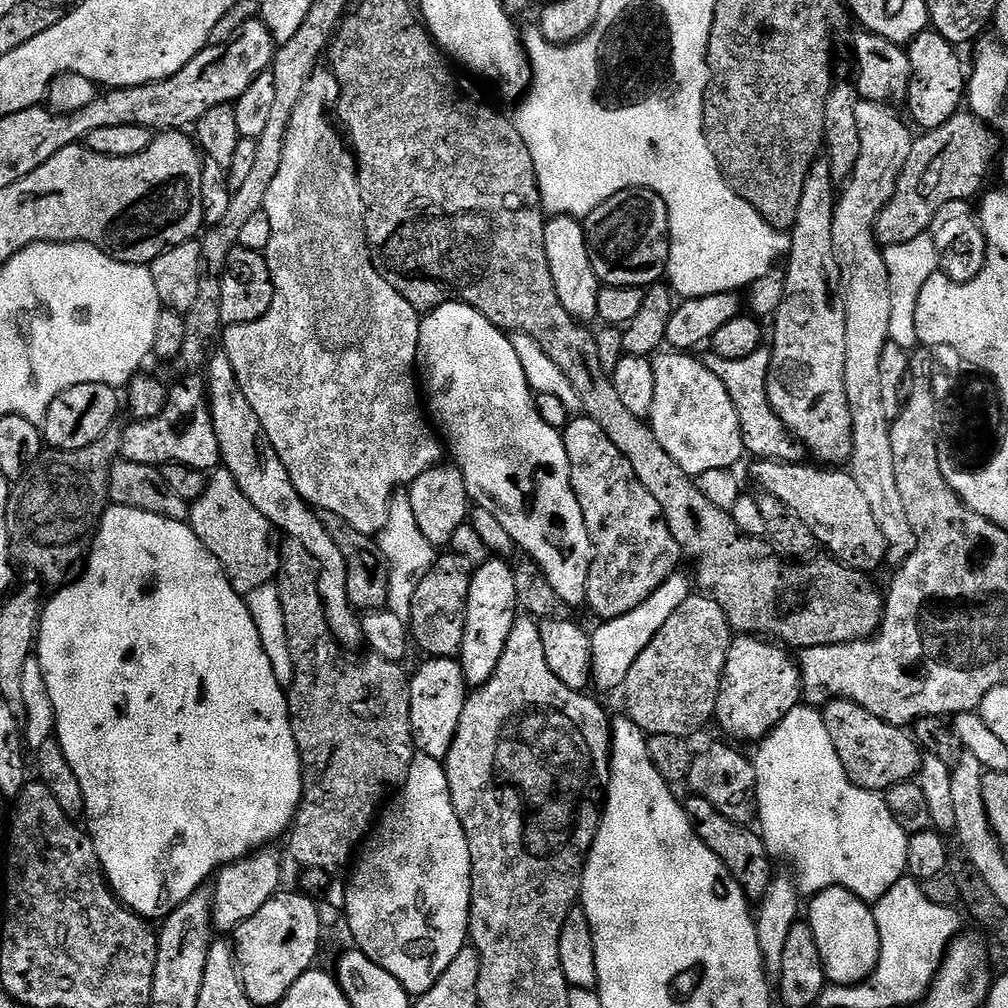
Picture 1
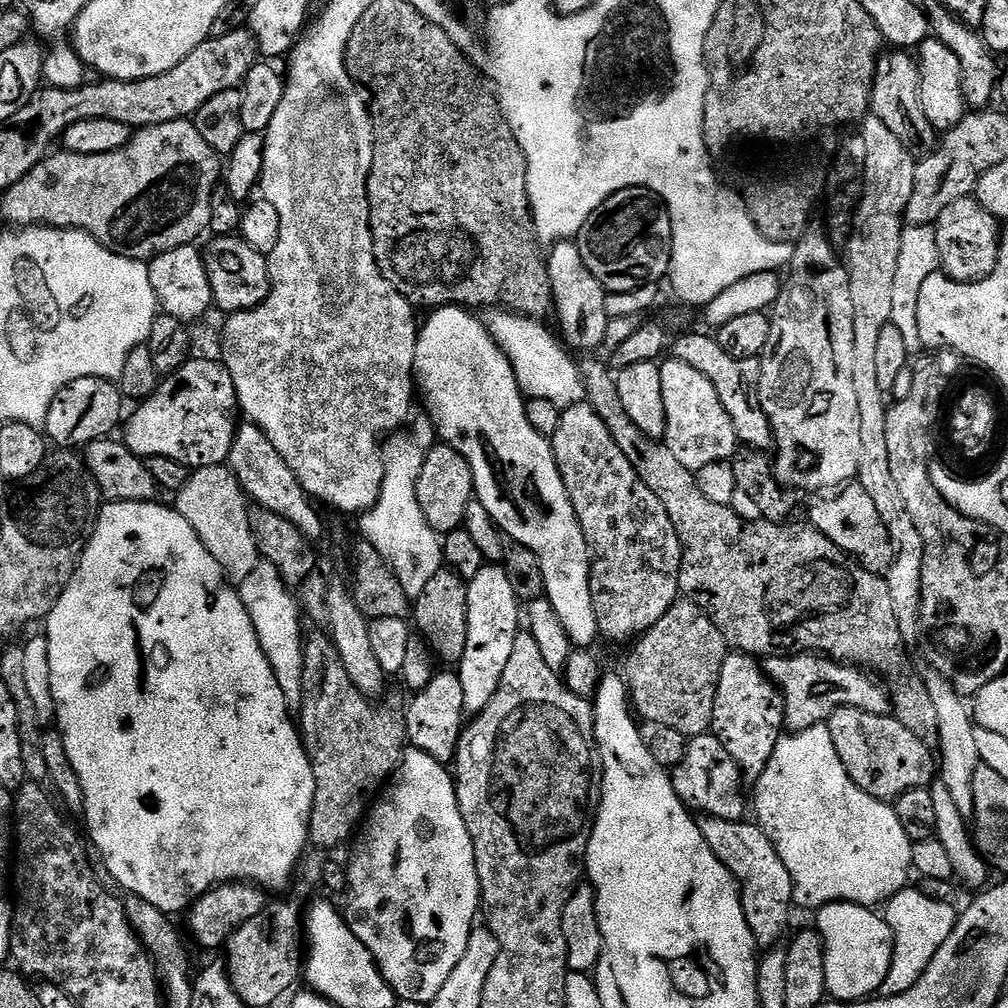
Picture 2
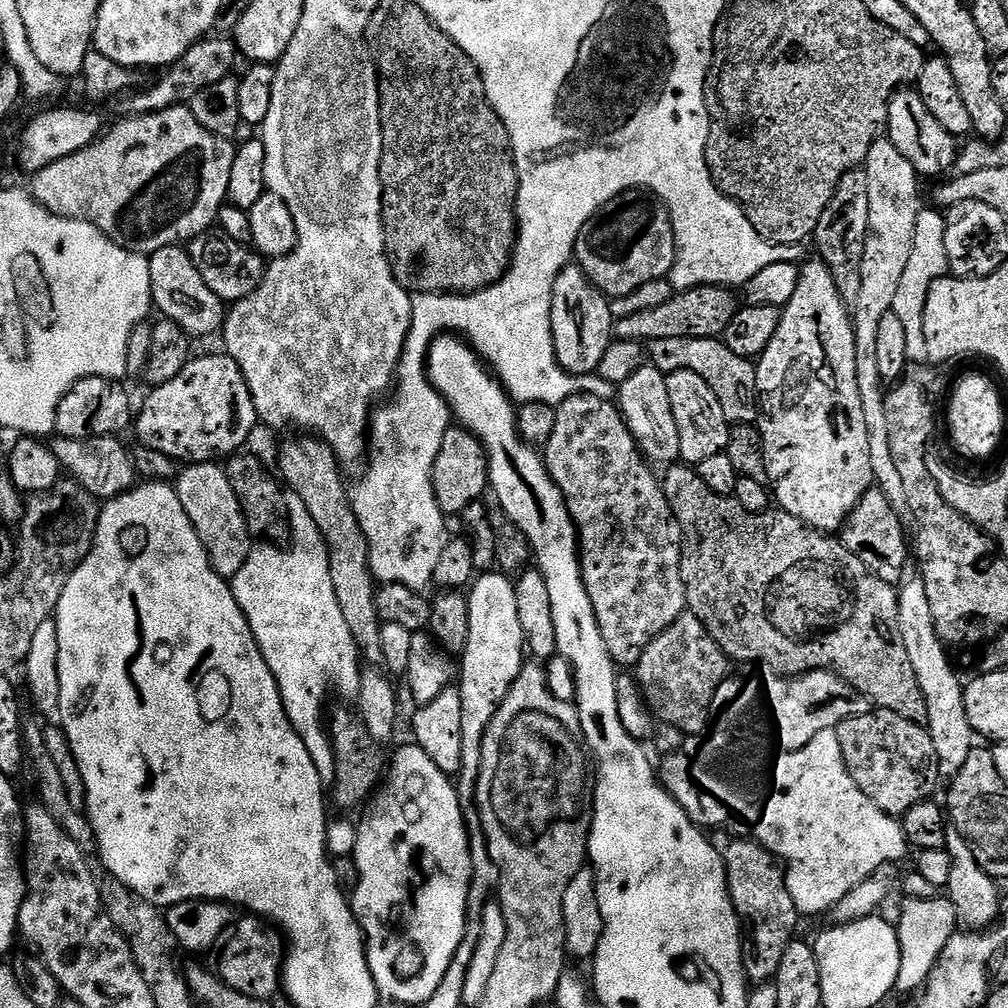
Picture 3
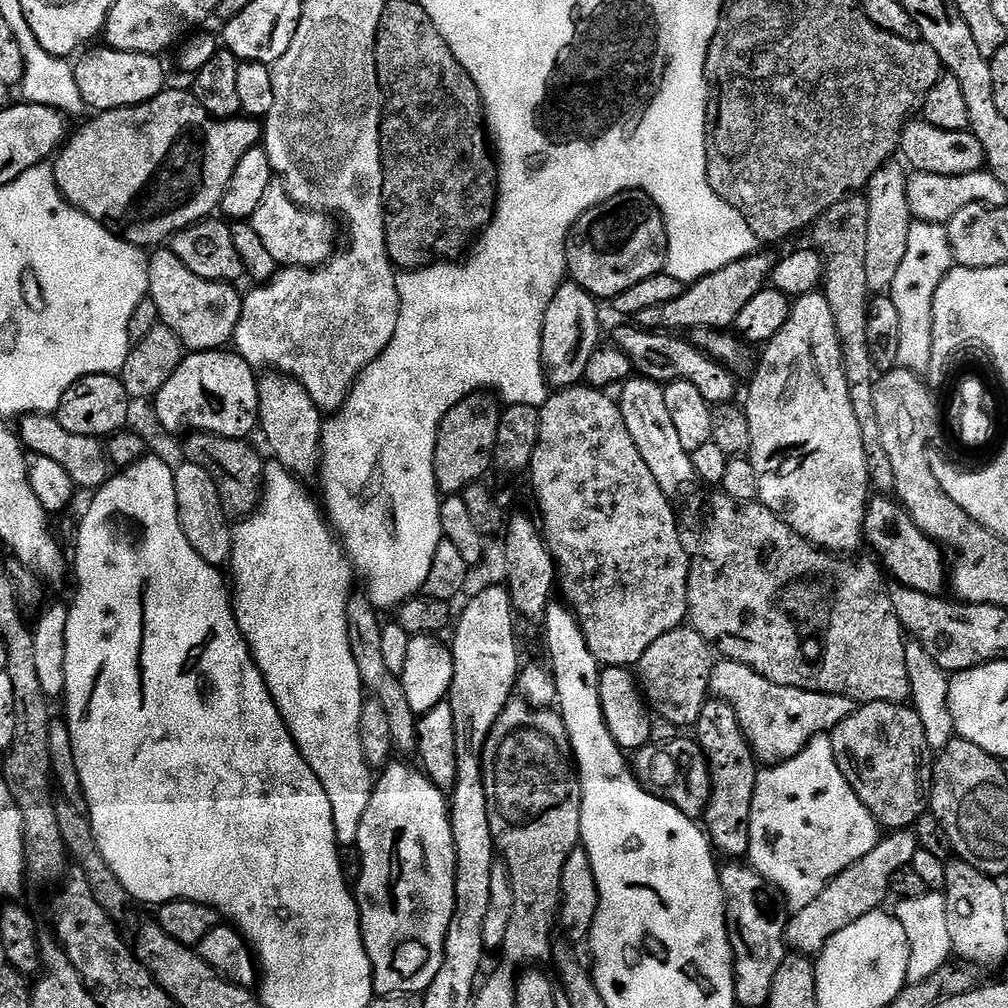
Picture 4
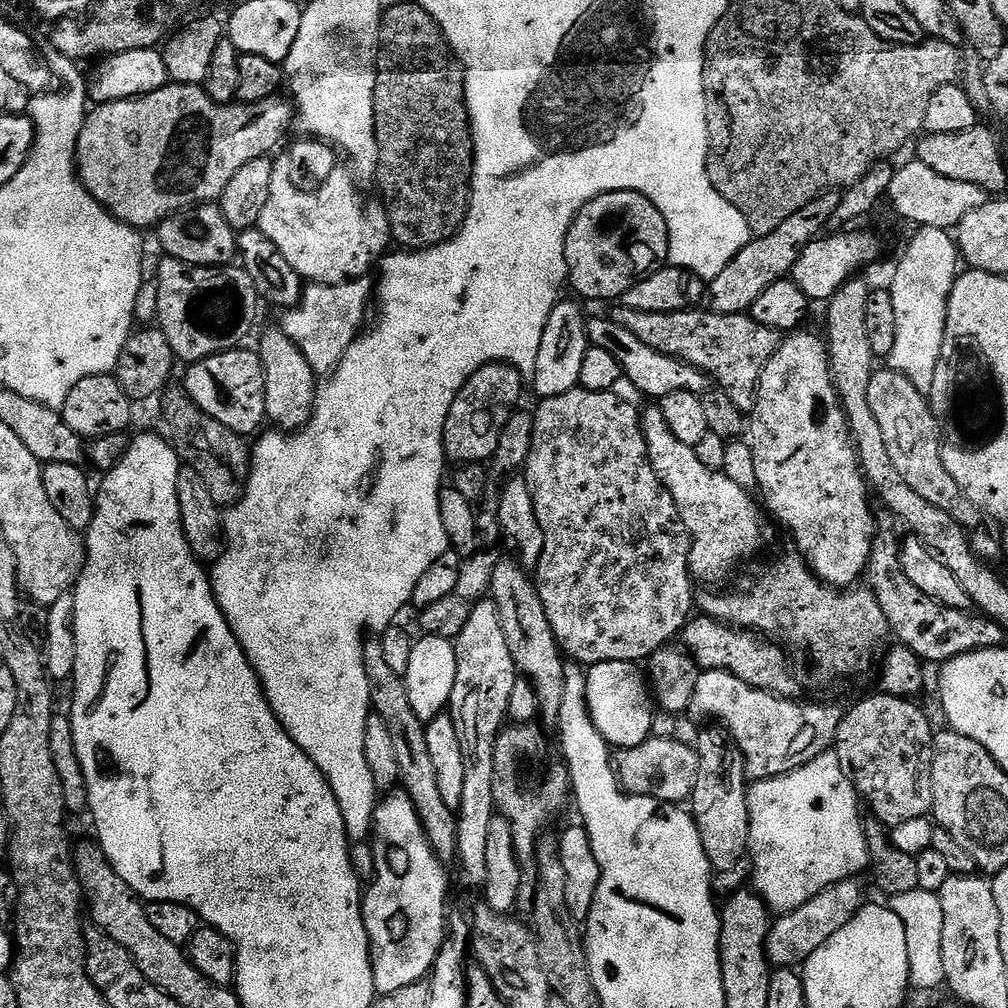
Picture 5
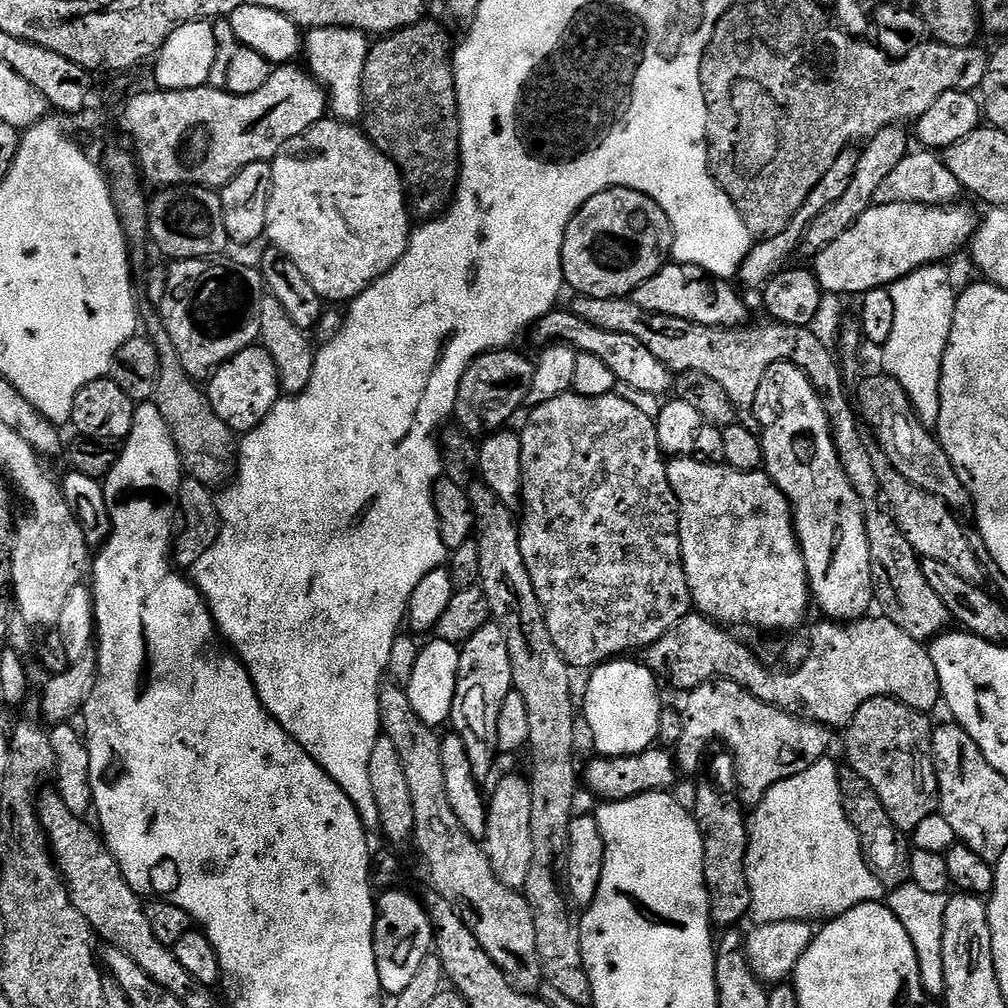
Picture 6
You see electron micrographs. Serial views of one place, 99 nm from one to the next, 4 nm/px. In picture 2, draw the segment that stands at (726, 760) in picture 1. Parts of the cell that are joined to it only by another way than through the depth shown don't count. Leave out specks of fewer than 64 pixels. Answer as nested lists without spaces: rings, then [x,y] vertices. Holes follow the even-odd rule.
[[[705,734],[691,737],[688,741],[686,758],[671,769],[672,785],[685,808],[696,814],[726,818],[727,820],[743,820],[745,781],[740,774],[740,767],[730,758],[726,746],[716,736]]]

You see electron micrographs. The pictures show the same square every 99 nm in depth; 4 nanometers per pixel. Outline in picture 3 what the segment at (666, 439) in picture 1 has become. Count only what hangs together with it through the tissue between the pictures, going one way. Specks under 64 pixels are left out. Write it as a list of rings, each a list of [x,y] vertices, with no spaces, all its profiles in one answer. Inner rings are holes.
[[[690,370],[667,373],[666,390],[670,392],[670,410],[674,412],[674,422],[678,424],[678,446],[680,460],[685,465],[695,466],[705,458],[725,451],[728,447],[730,425],[714,390],[706,386],[706,381],[698,378]]]

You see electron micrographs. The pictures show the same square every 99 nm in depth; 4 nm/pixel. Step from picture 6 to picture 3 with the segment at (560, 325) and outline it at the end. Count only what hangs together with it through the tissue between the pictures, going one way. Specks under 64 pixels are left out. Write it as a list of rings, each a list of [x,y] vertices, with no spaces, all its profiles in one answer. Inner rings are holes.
[[[661,338],[646,344],[647,359],[664,373],[690,370],[698,378],[706,381],[706,386],[714,390],[726,414],[729,425],[751,424],[758,420],[758,397],[756,395],[756,366],[747,356],[734,354],[724,345],[723,339],[717,338]]]

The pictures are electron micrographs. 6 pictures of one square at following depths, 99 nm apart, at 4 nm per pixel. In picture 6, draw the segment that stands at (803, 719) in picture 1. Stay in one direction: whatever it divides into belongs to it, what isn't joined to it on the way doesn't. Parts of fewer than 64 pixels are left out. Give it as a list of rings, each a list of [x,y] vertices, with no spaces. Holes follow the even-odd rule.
[[[825,758],[814,762],[810,770],[802,770],[802,774],[794,774],[794,778],[786,778],[782,782],[775,784],[762,798],[762,802],[751,813],[747,821],[748,826],[748,885],[750,886],[750,898],[752,899],[751,919],[756,924],[769,924],[770,922],[786,922],[787,920],[806,920],[816,922],[819,916],[823,918],[835,918],[859,904],[874,904],[883,901],[886,896],[886,889],[880,885],[880,880],[875,872],[868,866],[868,861],[864,858],[864,851],[860,848],[860,839],[856,837],[856,831],[850,826],[846,818],[846,810],[842,806],[840,797],[840,773],[838,764],[832,758]]]

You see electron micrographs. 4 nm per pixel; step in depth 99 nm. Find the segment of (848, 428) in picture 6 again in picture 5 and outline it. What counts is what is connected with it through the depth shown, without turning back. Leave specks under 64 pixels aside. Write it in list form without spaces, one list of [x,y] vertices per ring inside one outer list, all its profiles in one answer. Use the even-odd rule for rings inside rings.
[[[623,306],[617,308],[614,319],[618,326],[630,330],[634,338],[646,342],[650,350],[658,350],[658,354],[678,358],[699,372],[705,372],[714,381],[715,387],[725,392],[734,406],[738,406],[740,412],[748,414],[753,411],[762,370],[780,347],[781,337],[777,332],[758,326],[758,322],[754,322],[748,314],[724,316],[711,310],[642,312]],[[887,510],[881,513],[878,516],[876,538],[872,541],[872,557],[868,560],[866,584],[872,589],[874,598],[878,598],[882,614],[886,614],[891,635],[897,636],[900,639],[897,641],[903,647],[909,648],[921,662],[936,664],[935,666],[943,666],[962,654],[1001,647],[1005,643],[1006,633],[1001,630],[999,624],[995,624],[983,614],[944,608],[934,602],[934,598],[926,598],[926,594],[922,594],[922,590],[918,590],[918,586],[914,586],[914,582],[906,578],[900,561],[902,540],[901,537],[896,537],[898,521]]]

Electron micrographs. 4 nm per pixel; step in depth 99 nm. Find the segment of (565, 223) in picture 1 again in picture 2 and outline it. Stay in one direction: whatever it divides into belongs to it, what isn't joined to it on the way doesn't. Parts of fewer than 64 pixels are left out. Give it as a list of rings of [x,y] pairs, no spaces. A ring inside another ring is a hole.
[[[561,240],[559,244],[551,245],[546,256],[548,273],[550,274],[550,286],[552,287],[552,303],[554,305],[554,317],[560,323],[559,335],[563,343],[569,349],[584,352],[580,354],[592,354],[597,347],[603,345],[606,338],[606,328],[609,317],[606,314],[606,298],[608,293],[590,274],[586,262],[582,262],[582,254],[578,246],[572,240]]]

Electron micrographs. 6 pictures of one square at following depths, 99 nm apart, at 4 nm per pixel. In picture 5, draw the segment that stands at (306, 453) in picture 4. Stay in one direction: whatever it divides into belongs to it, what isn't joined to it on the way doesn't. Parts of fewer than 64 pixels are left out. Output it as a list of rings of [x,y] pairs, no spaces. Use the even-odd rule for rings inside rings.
[[[283,331],[268,332],[260,340],[258,355],[264,367],[264,414],[269,421],[273,420],[277,429],[291,434],[307,424],[312,417],[312,411],[316,405],[316,393],[318,391],[318,373],[312,369],[310,362],[302,354],[299,346],[291,338],[284,335]]]

